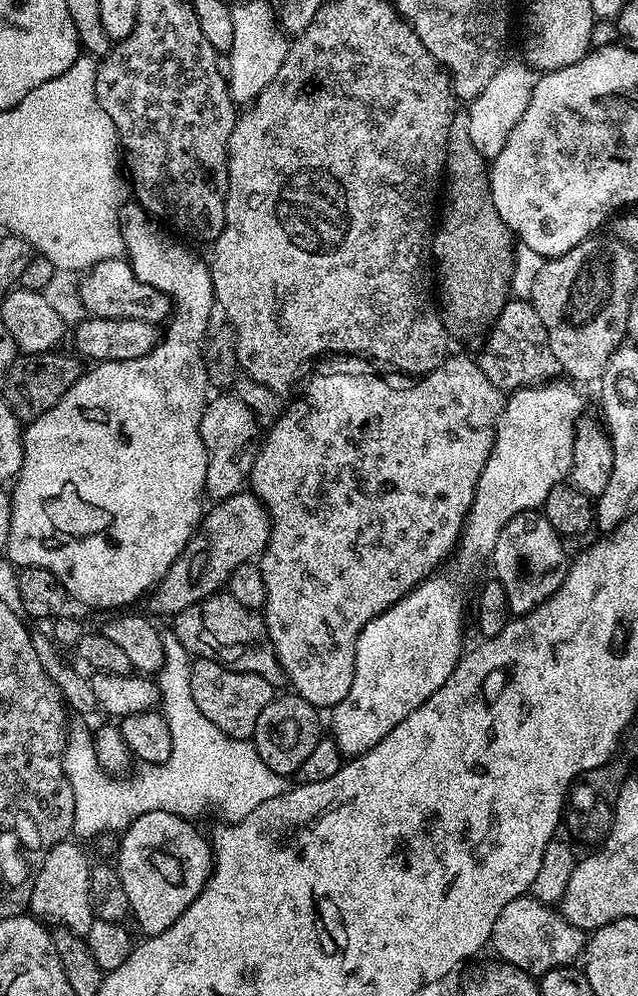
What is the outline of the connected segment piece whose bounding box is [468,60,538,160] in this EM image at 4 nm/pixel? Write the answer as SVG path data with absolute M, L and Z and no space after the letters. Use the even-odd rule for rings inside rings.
M505 61L501 70L490 78L490 83L482 90L482 94L469 103L468 136L485 159L493 160L501 152L502 146L529 106L537 79L535 69L525 61Z

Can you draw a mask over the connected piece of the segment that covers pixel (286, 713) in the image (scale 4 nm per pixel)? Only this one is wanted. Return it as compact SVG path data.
M289 694L273 698L266 706L266 710L258 714L258 726L254 737L262 762L266 762L266 766L274 770L274 774L285 778L291 777L291 772L292 775L299 773L302 762L310 758L310 750L314 750L316 743L322 739L320 716L318 709L301 696Z

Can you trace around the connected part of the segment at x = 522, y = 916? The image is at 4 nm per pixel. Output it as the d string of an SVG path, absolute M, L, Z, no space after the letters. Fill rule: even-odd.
M525 894L514 898L514 902L498 914L490 948L500 955L497 957L503 963L512 964L529 976L539 978L555 968L575 965L581 959L585 943L584 931L578 926L570 926L570 922L553 905L543 904L533 895Z

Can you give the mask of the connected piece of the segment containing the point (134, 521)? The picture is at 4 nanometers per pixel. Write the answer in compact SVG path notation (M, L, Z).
M132 202L125 207L122 213L122 231L124 234L124 247L126 249L127 259L132 265L132 272L138 279L142 282L146 282L150 286L154 286L156 290L162 290L171 300L174 311L171 313L170 319L167 321L166 327L162 332L162 339L159 344L157 344L154 350L150 350L150 354L146 354L142 358L137 360L127 360L126 362L110 362L109 360L97 363L95 366L89 367L87 371L83 373L82 376L78 377L77 381L74 382L65 394L58 401L54 407L46 409L44 412L39 413L23 429L24 433L24 461L20 467L20 473L14 477L14 483L11 485L13 488L10 488L11 495L11 506L12 506L12 517L9 520L9 538L7 544L7 553L16 561L17 567L21 568L45 568L50 570L50 574L54 574L58 578L58 582L63 586L65 593L69 597L72 596L80 604L85 604L88 608L118 608L114 610L124 610L129 606L127 604L132 604L140 595L143 597L145 594L151 593L152 589L156 587L156 583L159 582L162 577L170 570L170 566L174 561L180 557L180 552L184 547L190 542L190 538L194 533L196 533L197 528L200 526L200 521L202 519L202 513L206 508L206 493L204 491L204 483L206 482L206 466L208 465L208 455L206 454L206 446L202 442L202 434L200 433L200 423L202 422L202 414L204 409L210 399L210 385L208 383L208 375L206 374L206 366L204 365L204 346L206 343L206 337L209 335L208 332L208 323L212 320L212 308L214 312L214 297L212 294L212 274L207 263L204 264L187 248L184 244L179 244L175 240L177 237L175 235L167 236L163 232L165 229L161 227L159 223L147 212L145 208L141 208L139 204Z

